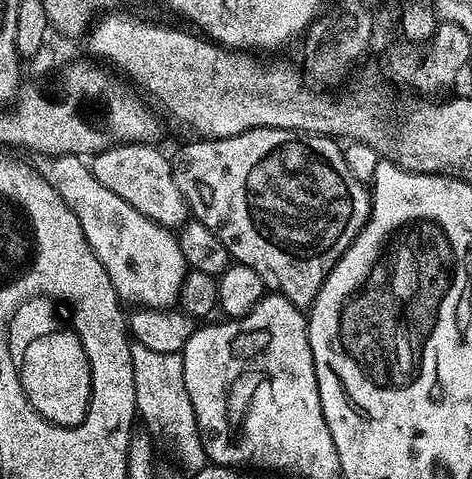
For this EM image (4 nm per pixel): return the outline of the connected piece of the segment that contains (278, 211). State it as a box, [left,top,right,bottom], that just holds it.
[171,126,371,308]

